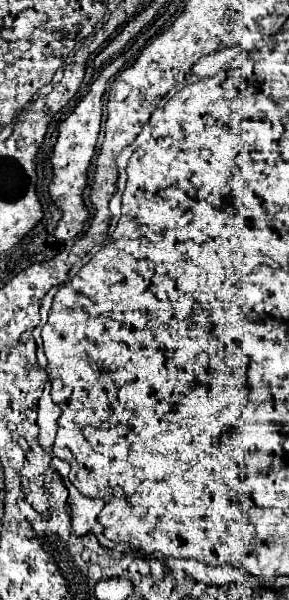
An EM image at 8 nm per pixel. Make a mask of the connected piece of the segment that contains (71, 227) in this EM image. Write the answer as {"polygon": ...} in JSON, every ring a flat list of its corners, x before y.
{"polygon":[[137,40,129,50,125,50,123,54,119,54,119,58,115,58,101,74,99,78,93,82,89,94,77,104,77,108,73,110,73,114,61,122,61,128,59,128,59,138,57,138,57,144,55,144,55,150,53,150,53,156,51,156,51,164,53,164,53,180,51,180,51,186,49,186,49,192,51,192,51,198,57,202,57,206,61,208,63,212,63,218,59,220,57,224,57,230,55,230,55,236,59,240,73,240,77,238,81,232,83,232,83,226,89,218,89,210,85,206,85,200,83,200,83,192,85,192,85,186,87,186,87,170,91,166,91,160,93,160,93,154,95,154,95,144,97,144,97,136,99,136,99,128,101,128,101,118,103,118,103,110,101,110,101,100,103,100,103,94,105,94,105,84,107,80,119,72,125,62,135,54,135,50,141,50,141,42]]}

